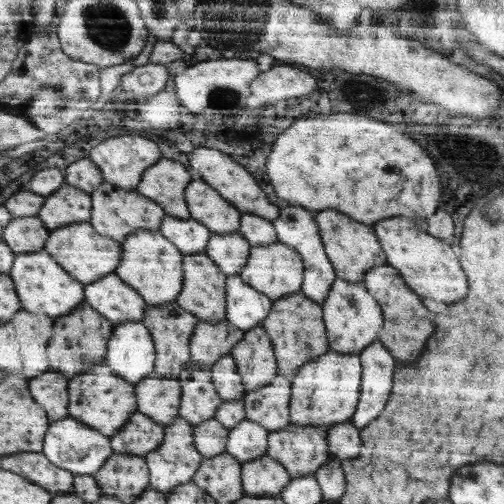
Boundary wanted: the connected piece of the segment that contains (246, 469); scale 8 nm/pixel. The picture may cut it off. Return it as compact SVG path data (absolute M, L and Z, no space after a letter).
M268 454L242 464L243 492L248 496L276 496L282 494L291 474Z

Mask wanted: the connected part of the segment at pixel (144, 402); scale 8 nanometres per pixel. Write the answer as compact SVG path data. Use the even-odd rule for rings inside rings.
M153 371L147 378L135 384L138 410L165 428L179 416L181 390L178 375L162 376Z

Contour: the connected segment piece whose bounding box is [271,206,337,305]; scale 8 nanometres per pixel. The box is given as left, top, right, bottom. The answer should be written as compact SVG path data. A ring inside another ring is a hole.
M288 206L284 208L281 216L276 221L272 221L271 224L277 233L277 240L290 246L290 248L294 248L300 254L299 256L303 258L303 268L306 273L303 276L302 291L310 300L322 305L337 277L326 257L324 244L322 244L318 226L316 226L312 214L300 206Z

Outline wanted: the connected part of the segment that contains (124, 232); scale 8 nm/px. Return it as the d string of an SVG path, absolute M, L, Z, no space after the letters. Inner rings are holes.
M102 182L94 192L91 193L92 220L96 233L123 242L128 236L137 231L157 232L161 228L162 220L166 216L166 210L162 206L150 201L147 197L141 196L136 190L128 191L116 184Z

